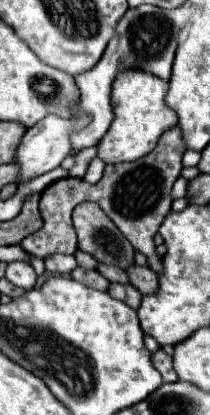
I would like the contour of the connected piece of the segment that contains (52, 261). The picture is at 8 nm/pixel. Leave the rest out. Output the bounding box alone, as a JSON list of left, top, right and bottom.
[44,256,78,274]

